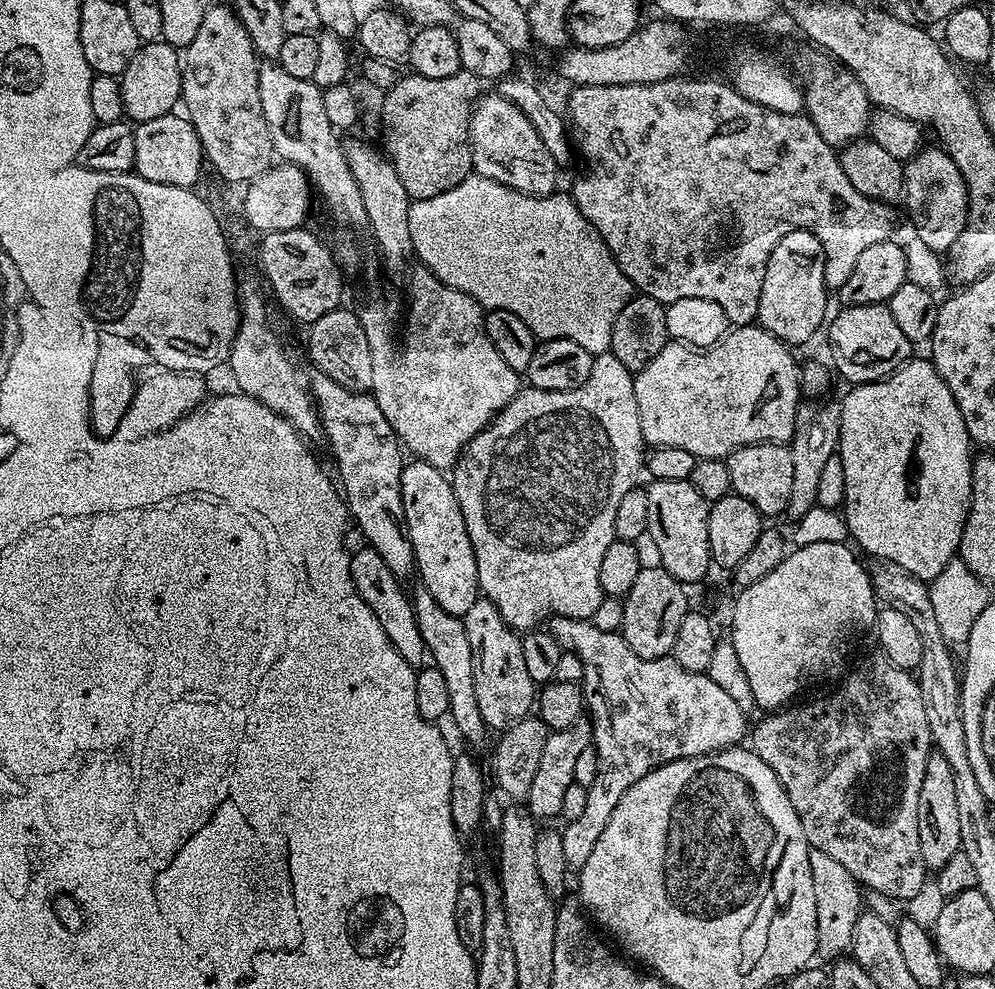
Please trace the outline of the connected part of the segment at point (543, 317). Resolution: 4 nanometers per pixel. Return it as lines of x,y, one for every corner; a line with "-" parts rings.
473,174
446,190
446,194
411,201
410,242
415,259
423,267
429,268
446,286
470,294
481,308
501,308
518,314
537,341
570,338
570,342
578,342
587,352
599,354
611,349
614,318
634,295
634,289
571,195
560,195
528,196
502,186
502,182

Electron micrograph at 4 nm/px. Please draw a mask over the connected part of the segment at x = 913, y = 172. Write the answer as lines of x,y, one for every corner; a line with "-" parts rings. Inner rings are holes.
939,146
921,147
920,151
904,164
904,194
902,204
908,207
908,216
912,219
912,224
916,227
915,239
926,242
930,250
944,254
950,246
954,246
958,234
962,234
962,226
966,226
966,214
968,213
968,195
962,174
958,174
958,166

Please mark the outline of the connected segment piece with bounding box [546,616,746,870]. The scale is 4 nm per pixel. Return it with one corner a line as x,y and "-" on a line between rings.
550,616
546,621
546,630
558,642
561,650
573,652
582,662
584,679
584,702
587,715
592,722
592,742
598,754
598,778
587,789
586,810
578,814
578,818
567,821
562,828
562,847
564,847
566,866
570,870
579,870
586,866
590,853
598,838
602,838
602,830
606,830
606,822
610,822
610,814
614,814
614,806
638,782
638,778
646,778
650,770
662,766
666,762
674,762
678,758
691,756
707,756
709,752
717,751
725,746
736,746
745,739
744,720
746,714
714,682
703,672
691,672
671,658
662,660
647,660
638,658
634,650
624,641
619,631
607,632
600,630
591,620
566,618
565,616

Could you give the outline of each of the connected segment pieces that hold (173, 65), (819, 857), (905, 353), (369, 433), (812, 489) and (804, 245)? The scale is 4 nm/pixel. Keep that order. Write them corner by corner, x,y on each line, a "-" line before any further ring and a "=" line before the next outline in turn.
163,39
141,43
134,58
130,58
130,66
126,66
126,70
118,77
125,117
129,121
141,124
150,122
150,118
162,118
167,112
173,111
182,100
181,67
181,53
171,44
164,43
=
809,847
810,878
814,878
814,906
818,910
818,942
817,953
821,957
840,958
852,947
854,926
858,926
858,918
862,915
860,908
860,892
862,885
857,882
830,854
822,854
822,850
=
867,304
866,306
844,306
836,317
831,317
827,325
828,344
832,347
831,363
849,381
849,385
869,384
886,378
897,368
901,368
913,355
912,341
902,334
902,329
894,322
887,304
=
321,374
311,377
310,387
316,413
320,416
323,439
328,439
332,456
336,459
335,475
347,503
349,517
368,539
365,540
367,547
382,556
398,579
407,579
406,576
413,575
415,571
416,559
406,530
400,497
400,479
406,456
399,438
390,422
386,422
382,406
378,406
367,391
347,389
333,378
=
834,399
823,402
808,402
801,407
796,418
796,433
791,438
790,447
794,458
794,486
790,486
790,502
787,515
793,521
801,520
806,510
817,507
818,482
826,462
837,455
840,447
840,406
=
799,228
790,230
786,238
778,238
778,246
770,250
770,262
766,262
766,278
762,278
762,298
758,300
755,323
786,345
806,343
820,327
820,331
825,327
829,315
830,289
824,283
825,274
824,247
814,233

